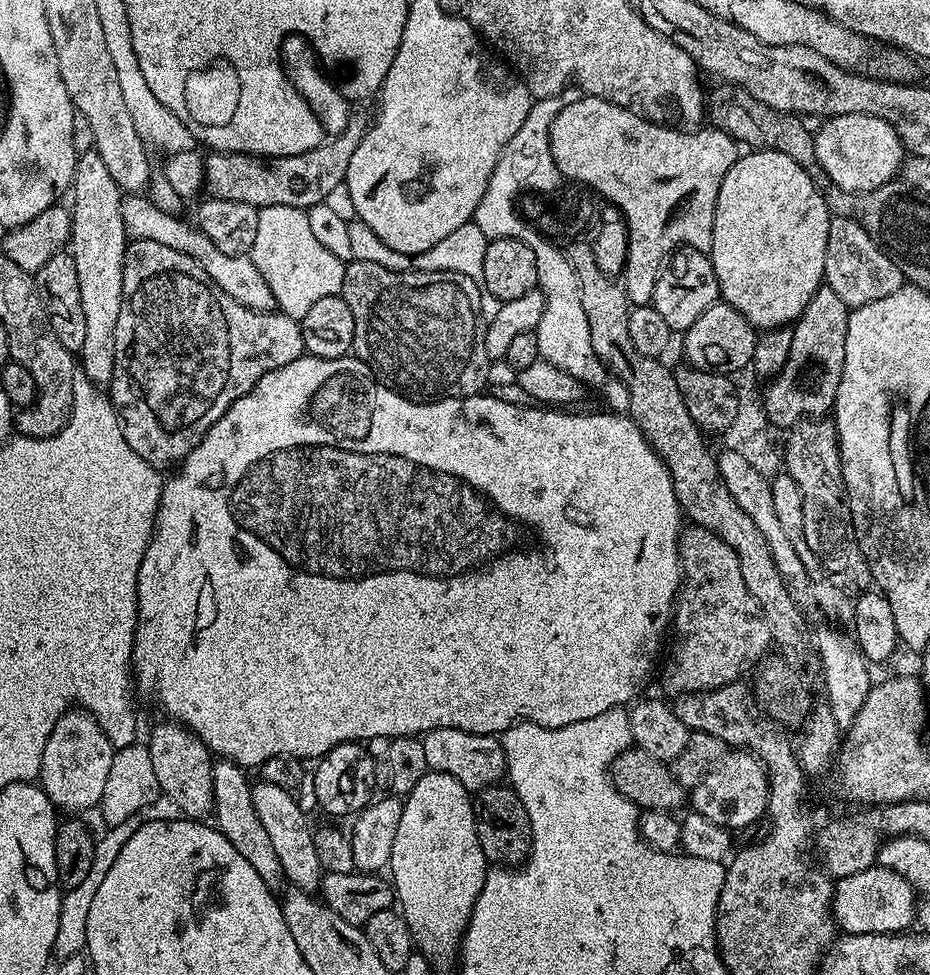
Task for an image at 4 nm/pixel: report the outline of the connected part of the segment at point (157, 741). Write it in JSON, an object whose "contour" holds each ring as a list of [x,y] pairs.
{"contour":[[[165,720],[152,728],[150,751],[154,762],[154,774],[158,778],[161,793],[168,796],[185,817],[198,820],[210,816],[215,809],[213,788],[214,758],[200,737],[179,721]]]}

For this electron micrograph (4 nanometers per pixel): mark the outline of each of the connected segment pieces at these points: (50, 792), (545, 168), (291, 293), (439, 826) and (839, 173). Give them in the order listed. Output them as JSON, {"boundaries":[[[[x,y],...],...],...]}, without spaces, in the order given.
{"boundaries":[[[[69,710],[60,717],[42,754],[39,787],[57,809],[65,808],[68,814],[80,814],[83,808],[95,809],[106,790],[106,778],[114,749],[102,731],[96,717],[89,711]]],[[[575,84],[564,88],[556,95],[551,95],[550,98],[533,101],[526,122],[503,148],[490,176],[486,194],[482,196],[482,202],[478,204],[474,222],[489,240],[513,237],[511,201],[518,198],[521,191],[519,188],[523,186],[552,188],[556,184],[556,169],[551,161],[553,152],[550,146],[550,128],[558,114],[566,110],[571,103],[580,102],[585,95],[584,89]]],[[[297,208],[292,212],[288,224],[258,224],[250,255],[254,266],[262,270],[262,278],[266,278],[279,311],[285,316],[303,318],[314,302],[343,293],[345,261],[338,259],[314,238],[305,209]]],[[[429,770],[422,782],[418,782],[414,790],[406,793],[403,805],[402,818],[394,834],[394,850],[390,861],[394,896],[419,951],[421,948],[428,956],[448,956],[453,951],[453,955],[461,947],[464,931],[468,928],[468,919],[472,916],[476,899],[480,896],[484,879],[490,871],[490,864],[482,850],[476,829],[478,812],[474,807],[474,796],[458,778]]],[[[866,114],[838,115],[821,124],[822,128],[813,137],[817,165],[840,189],[873,192],[899,175],[906,159],[906,149],[897,131],[882,118]]]]}

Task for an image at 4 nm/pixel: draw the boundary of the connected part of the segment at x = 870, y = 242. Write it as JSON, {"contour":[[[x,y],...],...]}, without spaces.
{"contour":[[[832,216],[826,242],[824,284],[834,290],[842,298],[842,302],[848,304],[849,309],[854,309],[870,302],[878,302],[878,298],[886,298],[905,287],[906,281],[895,260],[876,243],[876,239],[864,227],[850,218]]]}

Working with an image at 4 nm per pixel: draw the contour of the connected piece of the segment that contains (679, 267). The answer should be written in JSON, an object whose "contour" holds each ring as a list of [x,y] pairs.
{"contour":[[[676,248],[660,271],[650,303],[654,310],[658,310],[658,314],[662,314],[666,326],[670,326],[673,333],[683,334],[719,300],[720,287],[711,255],[707,251],[699,252],[696,248]]]}

